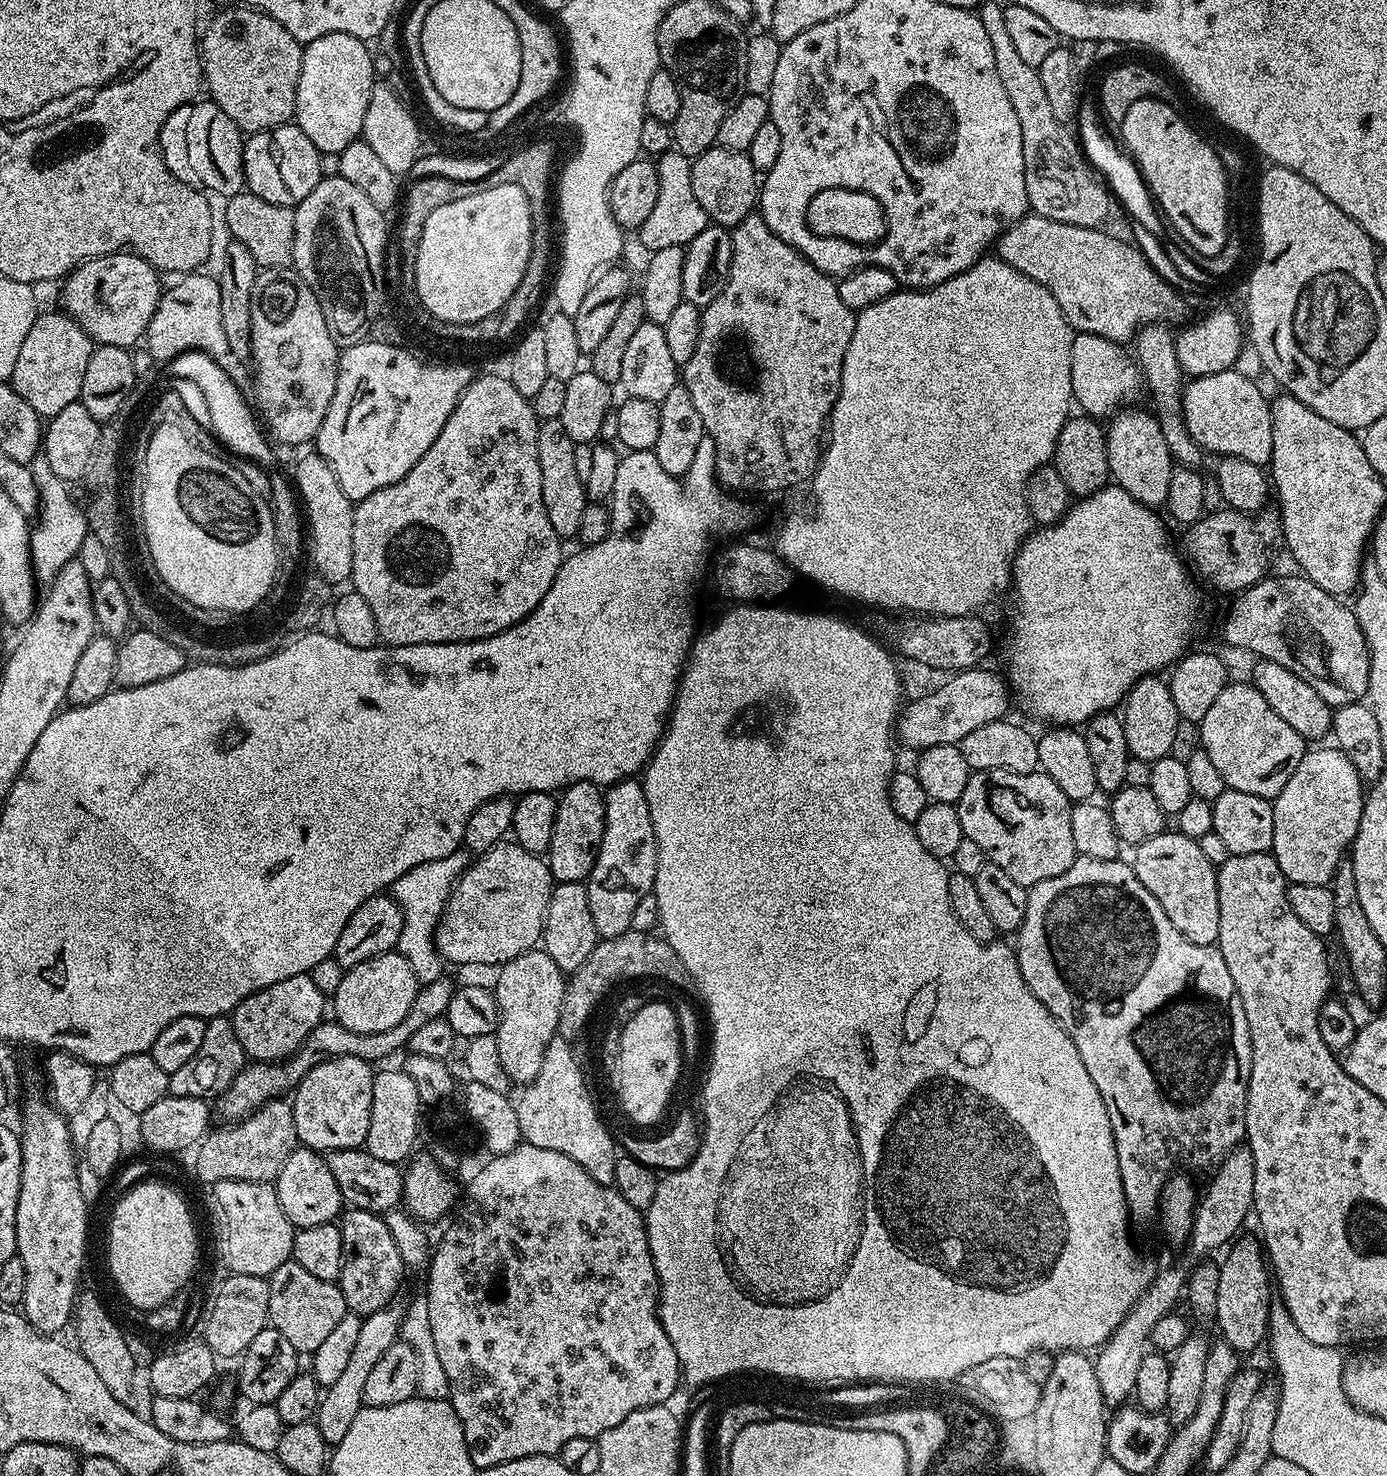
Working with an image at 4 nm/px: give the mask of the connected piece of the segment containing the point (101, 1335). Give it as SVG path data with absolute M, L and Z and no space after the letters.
M87 1290L79 1293L74 1309L74 1328L75 1324L75 1347L79 1348L86 1362L90 1362L90 1366L94 1366L94 1371L102 1377L106 1390L110 1390L114 1398L125 1402L131 1401L132 1391L136 1388L138 1371L133 1356L126 1347L125 1329L116 1325L116 1320L108 1313L107 1306L94 1293L87 1292Z

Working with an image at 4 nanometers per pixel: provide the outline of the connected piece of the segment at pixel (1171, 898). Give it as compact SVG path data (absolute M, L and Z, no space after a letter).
M1165 830L1146 842L1135 845L1136 857L1130 860L1138 882L1158 898L1166 918L1187 940L1198 946L1215 945L1220 939L1220 911L1218 910L1217 865L1202 854L1198 840L1183 836L1179 830Z

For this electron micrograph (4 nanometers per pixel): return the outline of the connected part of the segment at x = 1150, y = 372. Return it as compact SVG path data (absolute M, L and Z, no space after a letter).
M1167 323L1147 324L1141 328L1134 337L1134 345L1136 344L1136 354L1134 352L1134 360L1139 367L1139 372L1146 388L1152 391L1152 406L1156 420L1160 424L1162 430L1162 438L1166 438L1166 446L1170 446L1170 454L1173 461L1177 465L1185 468L1199 469L1200 463L1206 459L1206 453L1200 445L1194 442L1194 438L1188 429L1188 421L1184 414L1184 395L1182 391L1186 386L1186 377L1184 371L1178 366L1178 358L1176 357L1176 337L1173 329Z

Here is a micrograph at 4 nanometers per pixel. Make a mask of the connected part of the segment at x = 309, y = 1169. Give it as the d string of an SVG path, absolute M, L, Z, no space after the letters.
M297 1146L293 1150L290 1158L286 1158L286 1166L282 1166L276 1176L274 1187L286 1218L296 1230L333 1223L345 1207L338 1182L334 1182L334 1174L330 1174L327 1159L311 1148Z

